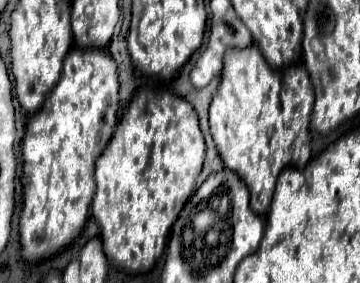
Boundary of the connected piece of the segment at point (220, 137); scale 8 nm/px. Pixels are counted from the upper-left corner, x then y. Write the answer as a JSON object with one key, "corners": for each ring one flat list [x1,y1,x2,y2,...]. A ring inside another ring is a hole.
{"corners":[[251,45,249,49,233,49,233,53,225,57,221,85,209,109,211,135,215,141,215,149,221,155,225,167,237,173,239,179,247,185,251,197,251,209,257,215,265,215,269,211,273,191,275,191,275,181,281,169,285,165,299,165,299,169,305,169,305,165,311,159,309,119,311,119,313,101,315,101,315,93,305,65,291,65,281,71,275,71,267,65,257,45]]}

